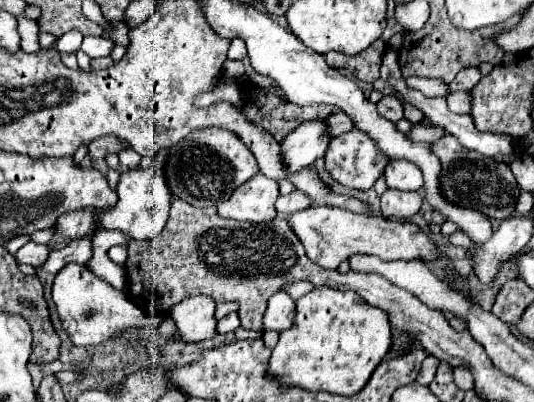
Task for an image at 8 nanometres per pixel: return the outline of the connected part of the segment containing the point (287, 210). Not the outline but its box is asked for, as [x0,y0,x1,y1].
[275,190,311,214]

